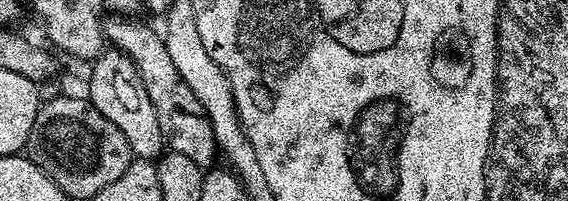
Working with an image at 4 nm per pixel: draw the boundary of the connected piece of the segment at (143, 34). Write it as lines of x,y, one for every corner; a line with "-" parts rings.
110,16
110,19
106,18
104,22
105,41
113,49
125,52
132,60
132,64
136,64
136,68
140,72
140,80
148,92
148,100
152,100
152,108
156,108
156,120
160,120
163,143
173,153
188,156
188,160
192,160
200,167
213,167
215,165
214,146
216,150
214,126
203,113
200,100
196,100
192,88
188,88
188,84
180,76
180,72
176,72
176,64
172,64
172,56
168,56
165,37
159,31
157,34
148,23
141,22
140,19
141,17
138,16

